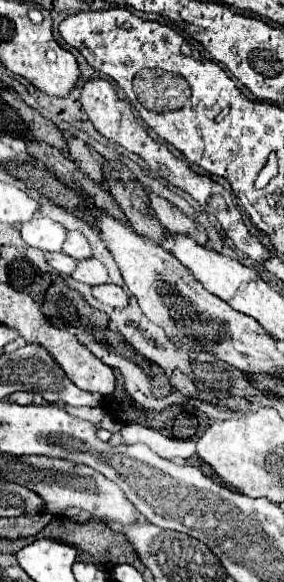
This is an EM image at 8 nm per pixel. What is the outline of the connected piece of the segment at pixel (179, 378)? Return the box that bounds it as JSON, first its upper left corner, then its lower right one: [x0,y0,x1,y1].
[170,371,198,397]

